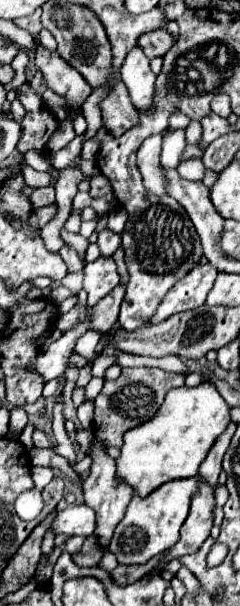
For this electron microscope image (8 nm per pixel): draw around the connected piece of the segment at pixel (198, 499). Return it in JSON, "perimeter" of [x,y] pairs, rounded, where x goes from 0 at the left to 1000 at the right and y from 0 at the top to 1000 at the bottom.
{"perimeter":[[[833,795],[833,809],[800,822],[792,848],[783,848],[783,855],[750,875],[750,891],[725,898],[725,904],[700,911],[700,917],[642,937],[650,944],[667,944],[675,931],[692,931],[708,921],[750,921],[767,914],[825,911],[825,904],[875,884],[883,842],[892,842],[892,805]]]}

